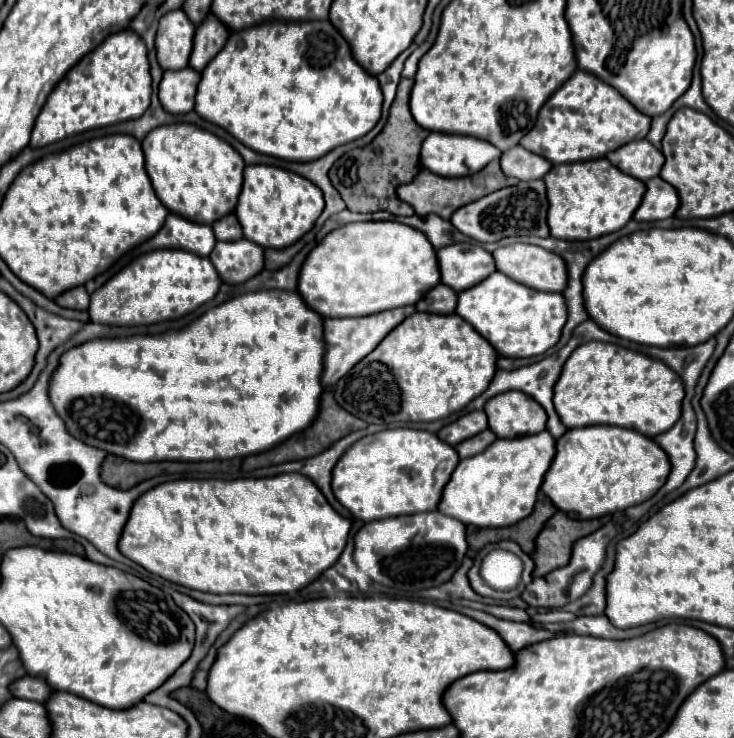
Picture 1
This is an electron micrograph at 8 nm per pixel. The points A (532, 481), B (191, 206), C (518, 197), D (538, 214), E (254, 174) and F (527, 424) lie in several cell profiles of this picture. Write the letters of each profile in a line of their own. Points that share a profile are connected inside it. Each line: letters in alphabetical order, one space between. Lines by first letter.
A
B
C D
E
F

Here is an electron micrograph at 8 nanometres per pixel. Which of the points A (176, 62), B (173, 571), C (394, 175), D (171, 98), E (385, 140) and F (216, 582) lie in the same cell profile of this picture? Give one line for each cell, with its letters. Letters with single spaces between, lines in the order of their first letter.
A
B F
C E
D

